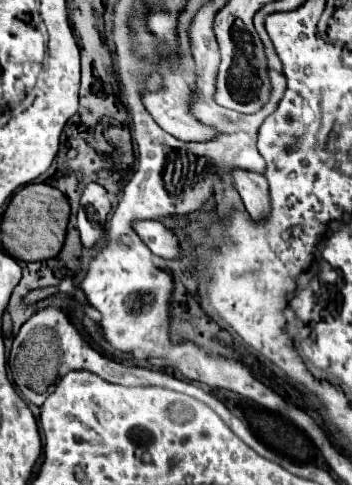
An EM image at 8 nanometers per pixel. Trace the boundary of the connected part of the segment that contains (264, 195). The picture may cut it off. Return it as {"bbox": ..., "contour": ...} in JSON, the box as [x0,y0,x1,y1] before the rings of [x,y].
{"bbox":[231,169,269,219],"contour":[[[235,169],[231,177],[247,211],[251,211],[255,219],[265,217],[269,213],[269,185],[265,175],[245,169]]]}

